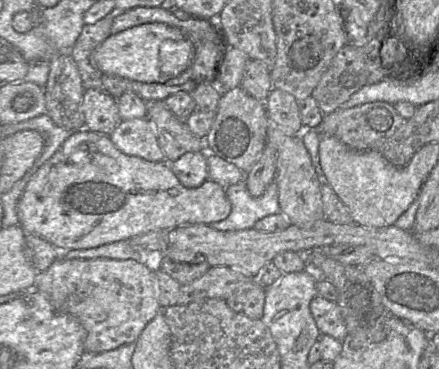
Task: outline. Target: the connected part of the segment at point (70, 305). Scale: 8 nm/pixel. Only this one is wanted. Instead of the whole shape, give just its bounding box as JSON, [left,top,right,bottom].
[35,256,162,353]

